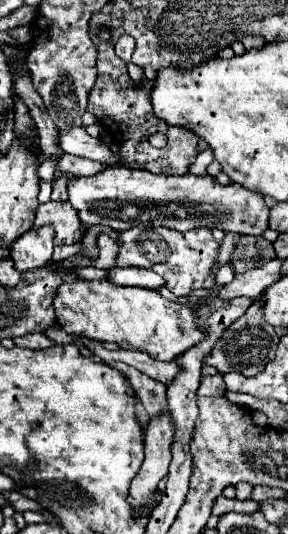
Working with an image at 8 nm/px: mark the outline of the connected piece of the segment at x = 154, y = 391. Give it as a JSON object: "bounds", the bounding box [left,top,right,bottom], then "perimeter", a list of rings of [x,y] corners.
{"bounds":[137,375,167,415],"perimeter":[[[141,375],[139,387],[141,389],[137,389],[137,397],[149,415],[157,415],[167,409],[167,397],[165,397],[167,387],[163,383],[159,383],[147,375]]]}

